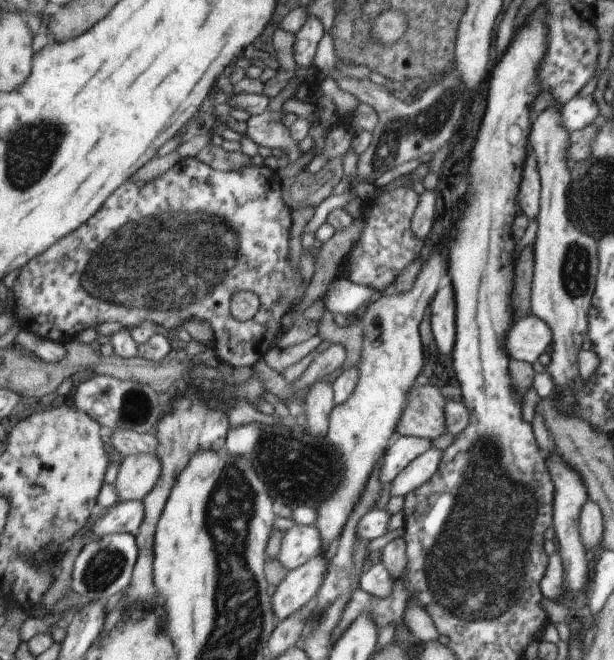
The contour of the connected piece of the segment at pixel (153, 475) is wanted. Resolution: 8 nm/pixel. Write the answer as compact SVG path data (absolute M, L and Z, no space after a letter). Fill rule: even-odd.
M157 454L126 457L122 461L116 484L120 501L144 501L156 489L163 473L162 460Z

